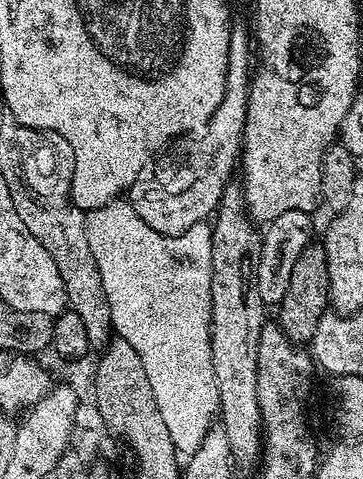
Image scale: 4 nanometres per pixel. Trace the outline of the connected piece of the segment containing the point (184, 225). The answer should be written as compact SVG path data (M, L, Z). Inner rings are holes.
M236 23L231 29L224 97L206 127L194 138L197 140L191 142L190 150L181 154L180 160L172 160L157 172L149 171L147 175L139 176L126 193L138 218L142 218L150 230L158 230L158 234L180 236L190 230L190 226L205 223L215 213L222 190L230 182L231 176L228 175L232 167L235 164L237 167L241 159L250 87L248 59L251 56L253 59L254 44L249 29L247 32Z

